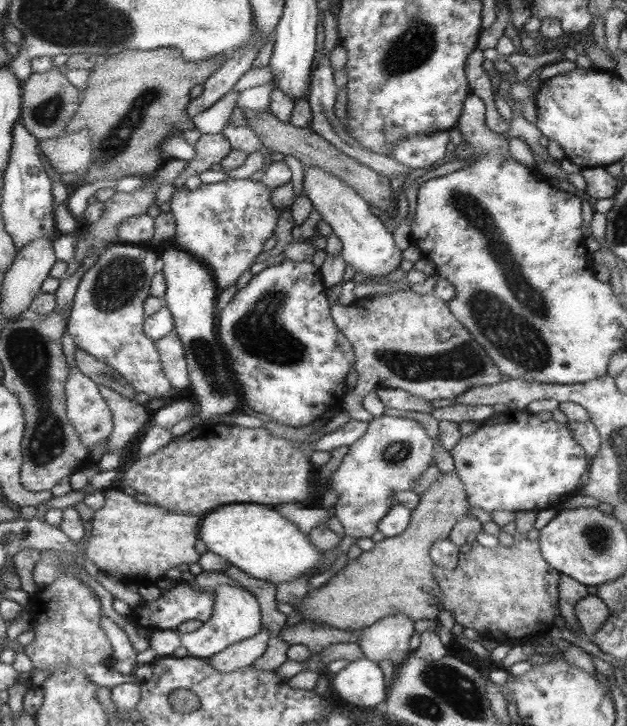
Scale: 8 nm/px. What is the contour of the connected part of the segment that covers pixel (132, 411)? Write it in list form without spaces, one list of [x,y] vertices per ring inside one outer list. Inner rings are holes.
[[[97,384],[97,388],[109,407],[111,418],[113,418],[113,429],[105,439],[105,453],[117,450],[121,452],[123,446],[147,422],[149,412],[144,405],[126,399],[107,386]]]

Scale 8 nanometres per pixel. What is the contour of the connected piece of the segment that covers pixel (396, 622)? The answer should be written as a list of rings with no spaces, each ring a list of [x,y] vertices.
[[[393,614],[359,630],[357,644],[366,659],[376,663],[390,660],[397,670],[411,652],[408,642],[415,632],[413,620],[403,614]]]

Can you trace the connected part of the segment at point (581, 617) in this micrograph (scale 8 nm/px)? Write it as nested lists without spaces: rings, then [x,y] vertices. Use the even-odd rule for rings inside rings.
[[[588,595],[575,602],[574,614],[582,634],[591,641],[595,632],[602,628],[602,623],[608,618],[608,609],[597,595]]]

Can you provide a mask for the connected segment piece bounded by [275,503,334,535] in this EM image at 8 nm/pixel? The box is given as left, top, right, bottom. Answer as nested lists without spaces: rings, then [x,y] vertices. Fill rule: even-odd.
[[[288,503],[275,506],[275,509],[280,512],[284,518],[287,518],[291,523],[296,523],[306,535],[309,531],[319,524],[326,522],[328,515],[334,515],[334,508],[323,509],[318,505],[307,506],[295,503]],[[329,510],[329,512],[325,511]]]

